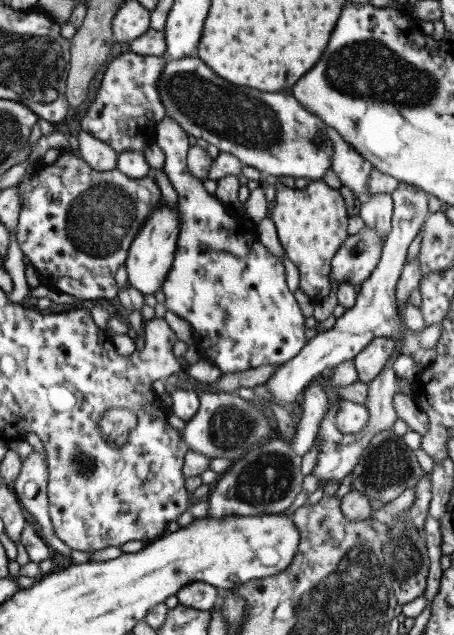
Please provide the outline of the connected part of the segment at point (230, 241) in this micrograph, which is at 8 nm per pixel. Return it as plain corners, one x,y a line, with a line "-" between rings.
166,115
156,125
156,144
159,149
164,153
164,164
161,169
168,177
173,189
176,191
177,200
176,207
180,217
179,231
176,239
176,250
173,256
173,261
167,276
163,283
161,283
161,291
165,296
164,307
166,310
171,311
174,315
183,319
190,328
190,331
195,336
195,346
198,350
200,359
204,359
206,362
210,362
213,366
218,367
221,373
233,373
243,370
253,369
259,366
265,365
281,365
285,361
289,361
299,353
301,348
305,346
305,333
304,330
304,318
301,315
301,311
298,309
298,305
293,298
293,295
289,293
289,289
286,287
285,275
283,273
283,264
278,257
271,255
265,249
265,246
260,242
258,237
258,230
255,225
251,227
242,227
237,221
235,221
234,212
230,213
226,207
223,207
217,200
214,194
209,194
203,188
201,180
195,179
186,168
186,151
189,147
189,137
179,127
174,119
167,117

